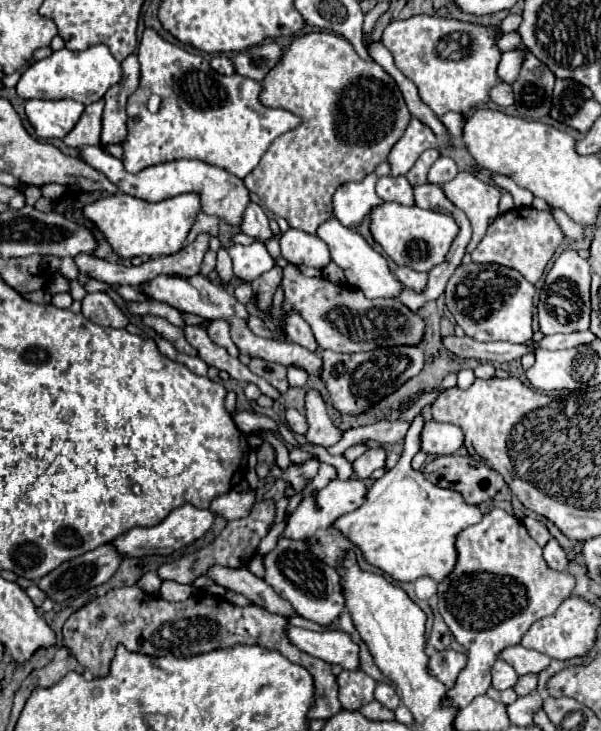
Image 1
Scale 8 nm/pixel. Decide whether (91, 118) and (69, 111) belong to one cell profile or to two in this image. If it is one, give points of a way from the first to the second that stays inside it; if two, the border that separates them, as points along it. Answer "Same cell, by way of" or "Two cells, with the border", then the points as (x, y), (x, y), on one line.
Two cells, with the border (62, 139), (77, 124), (85, 106)

